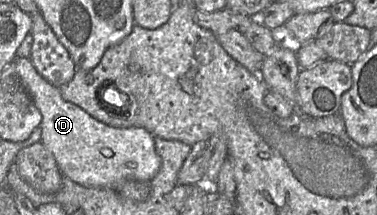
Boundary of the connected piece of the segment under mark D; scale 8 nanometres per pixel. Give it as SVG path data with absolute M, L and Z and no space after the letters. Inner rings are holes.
M16 57L20 80L42 114L41 142L54 156L63 174L85 187L115 188L126 180L151 181L161 166L154 136L145 128L117 128L98 121L62 98L60 89L44 79L30 58Z

